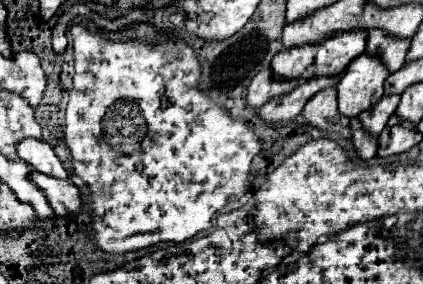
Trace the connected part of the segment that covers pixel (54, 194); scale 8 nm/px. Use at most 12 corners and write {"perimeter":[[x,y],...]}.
{"perimeter":[[40,172],[32,180],[46,190],[58,218],[78,214],[80,190]]}

